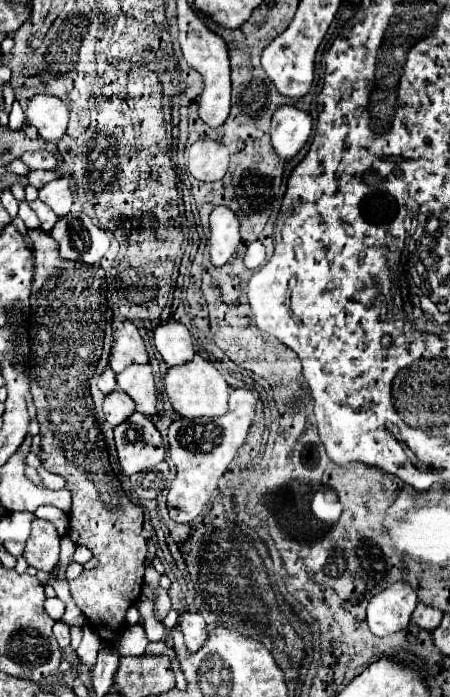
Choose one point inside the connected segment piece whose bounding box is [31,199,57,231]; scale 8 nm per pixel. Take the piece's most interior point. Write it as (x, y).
(46, 216)

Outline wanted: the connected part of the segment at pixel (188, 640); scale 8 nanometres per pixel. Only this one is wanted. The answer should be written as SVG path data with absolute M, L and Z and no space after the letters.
M185 611L181 615L181 631L185 635L185 645L189 647L189 651L197 651L203 647L205 639L207 639L207 623L203 619L201 613L189 613Z

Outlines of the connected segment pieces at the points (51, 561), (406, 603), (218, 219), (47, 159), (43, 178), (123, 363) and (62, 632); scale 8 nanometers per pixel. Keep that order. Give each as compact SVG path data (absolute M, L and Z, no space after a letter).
M43 519L33 521L33 529L25 543L23 557L31 567L39 571L51 573L55 569L59 561L59 533L49 521Z
M395 581L381 593L373 595L367 605L369 629L379 635L391 635L409 625L411 613L417 603L417 593L409 581Z
M215 207L209 217L211 227L211 263L225 265L241 245L241 223L237 213L227 207Z
M29 151L21 157L29 169L57 169L57 155L53 151Z
M31 171L31 173L27 175L29 183L31 183L33 187L37 187L37 189L41 189L45 183L53 181L55 177L57 177L57 173L55 173L55 171Z
M125 321L117 331L117 339L113 345L113 357L109 365L115 373L121 373L133 363L149 363L149 355L145 349L145 341L139 335L139 329L131 321Z
M61 619L55 621L55 625L53 625L53 633L55 633L55 637L57 637L61 649L69 647L69 629L71 629L71 627L69 627L67 623L63 623Z

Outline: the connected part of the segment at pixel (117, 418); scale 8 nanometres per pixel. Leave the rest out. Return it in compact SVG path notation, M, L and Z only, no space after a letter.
M113 391L105 397L103 401L103 411L105 411L105 419L117 427L119 423L123 423L129 415L135 413L135 405L133 405L133 399L123 393L123 391Z

